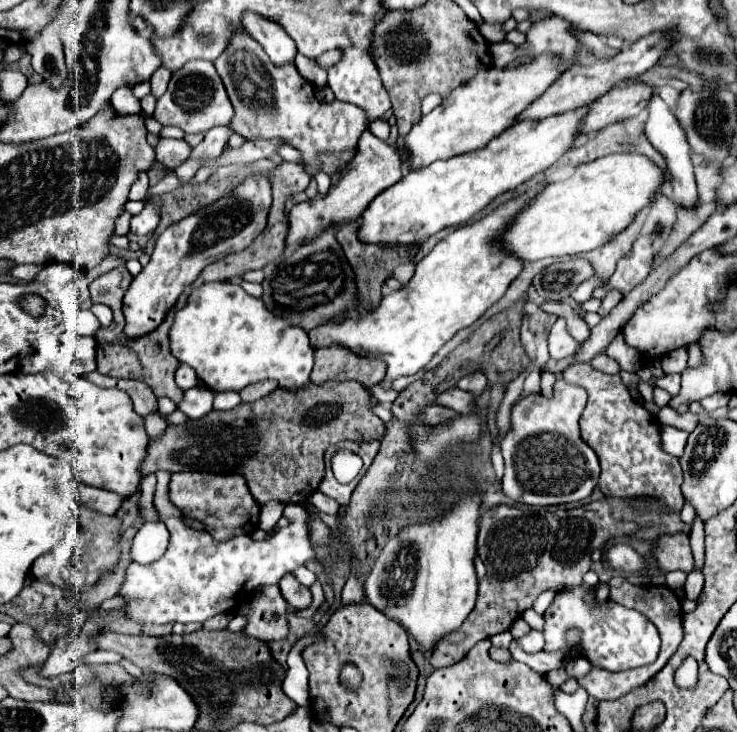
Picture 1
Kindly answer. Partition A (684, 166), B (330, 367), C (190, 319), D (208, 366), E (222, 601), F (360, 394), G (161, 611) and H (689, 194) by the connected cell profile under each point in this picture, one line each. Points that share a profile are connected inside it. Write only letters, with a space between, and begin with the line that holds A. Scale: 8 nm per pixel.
A H
B
C D
E G
F

